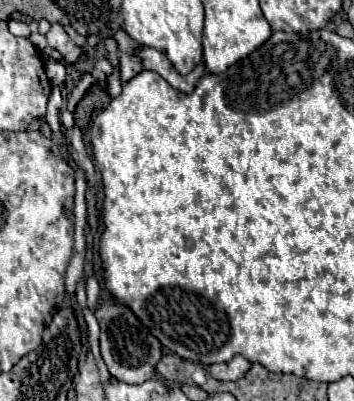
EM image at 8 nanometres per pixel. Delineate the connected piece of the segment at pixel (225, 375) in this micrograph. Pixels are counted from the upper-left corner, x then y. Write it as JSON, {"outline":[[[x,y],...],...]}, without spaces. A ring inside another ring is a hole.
{"outline":[[[233,356],[229,362],[211,364],[209,374],[217,380],[239,380],[251,368],[251,362],[245,356]]]}

